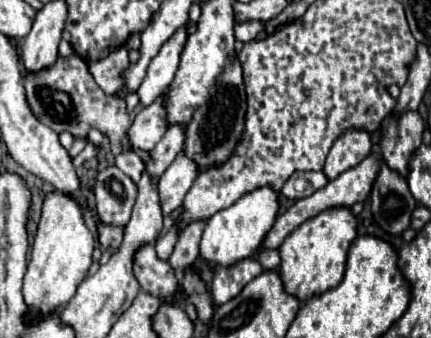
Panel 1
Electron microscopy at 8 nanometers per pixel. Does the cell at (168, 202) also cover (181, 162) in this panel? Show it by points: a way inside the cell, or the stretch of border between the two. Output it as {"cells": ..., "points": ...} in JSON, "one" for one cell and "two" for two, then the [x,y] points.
{"cells":"one","points":[[167,201]]}

